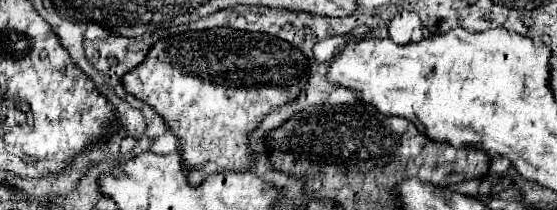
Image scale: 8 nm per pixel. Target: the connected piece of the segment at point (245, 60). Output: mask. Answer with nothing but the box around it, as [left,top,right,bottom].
[123,27,309,185]

